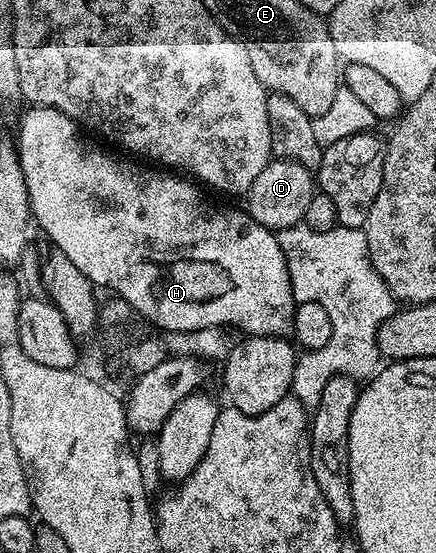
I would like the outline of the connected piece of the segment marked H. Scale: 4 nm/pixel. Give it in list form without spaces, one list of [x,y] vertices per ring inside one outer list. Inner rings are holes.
[[[27,106],[16,124],[18,124],[18,135],[16,134],[18,156],[24,169],[24,181],[28,185],[30,214],[33,222],[36,224],[37,230],[39,227],[54,242],[51,244],[56,250],[64,253],[64,257],[68,257],[68,261],[72,261],[72,265],[76,265],[76,269],[80,269],[80,273],[84,273],[84,277],[88,277],[95,288],[107,287],[108,290],[112,291],[110,293],[117,292],[135,316],[143,315],[148,322],[163,327],[163,332],[166,333],[208,329],[209,327],[223,329],[239,327],[242,333],[247,336],[277,335],[286,337],[293,332],[296,304],[290,284],[288,265],[284,261],[284,253],[280,249],[275,232],[269,231],[264,225],[257,223],[244,209],[238,208],[237,211],[234,207],[213,207],[202,196],[204,194],[203,188],[189,177],[183,177],[170,169],[155,169],[153,166],[143,165],[138,161],[131,161],[129,158],[126,158],[127,160],[117,159],[116,156],[109,155],[108,152],[101,151],[100,148],[93,147],[90,143],[85,143],[82,140],[83,132],[78,124],[64,113],[60,113],[60,109]]]

